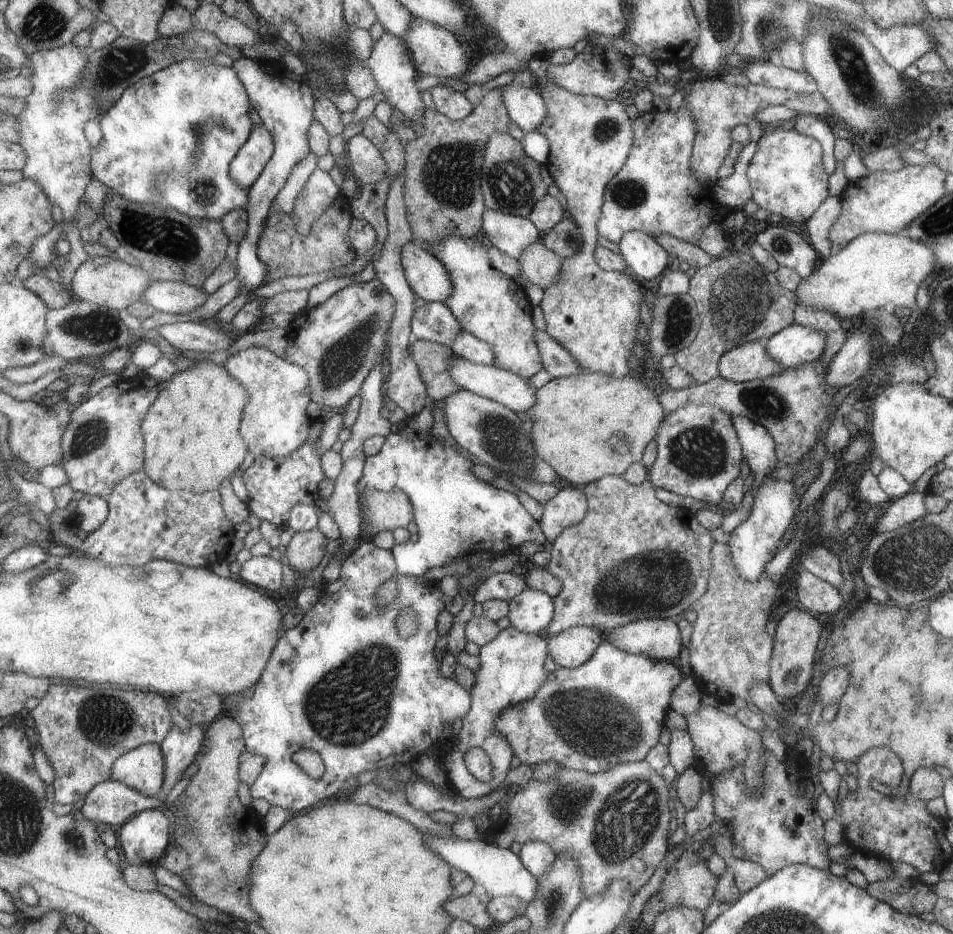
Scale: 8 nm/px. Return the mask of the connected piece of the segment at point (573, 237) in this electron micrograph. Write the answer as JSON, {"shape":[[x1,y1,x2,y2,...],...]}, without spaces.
{"shape":[[571,218,562,219,550,232,543,234,541,240,561,259,576,254,582,244,579,228]]}

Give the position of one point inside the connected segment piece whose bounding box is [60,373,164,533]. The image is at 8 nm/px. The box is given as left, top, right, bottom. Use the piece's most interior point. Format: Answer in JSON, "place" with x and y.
{"place":[103,444]}

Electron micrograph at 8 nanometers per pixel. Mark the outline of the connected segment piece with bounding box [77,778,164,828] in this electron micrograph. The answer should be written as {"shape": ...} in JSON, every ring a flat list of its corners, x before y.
{"shape":[[111,778,97,784,77,807,86,820,106,824,108,828,123,825,134,815,150,809,161,809,164,802,145,797,141,792]]}

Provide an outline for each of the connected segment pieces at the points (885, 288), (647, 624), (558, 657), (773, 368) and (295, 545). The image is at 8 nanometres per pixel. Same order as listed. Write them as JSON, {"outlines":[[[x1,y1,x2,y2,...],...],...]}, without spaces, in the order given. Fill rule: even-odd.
{"outlines":[[[866,233,848,243,837,254,823,259,820,267,809,277,801,279,796,290,797,304,819,311,831,312,839,318,856,318,874,311,890,311,900,306,914,308,920,282,934,270,934,253,929,245,902,237,900,234]],[[640,619,607,633,607,640,624,652,674,662,682,648,682,636,672,619]],[[570,627,548,636,549,655,557,667,581,667,602,644,602,636,592,627]],[[756,340,741,343,724,353,719,360,718,376,735,383,745,383,782,374,783,370,783,366,766,352,764,341]],[[318,527,309,531,295,531,286,545,286,562,301,575,312,571,326,556,327,536]]]}

